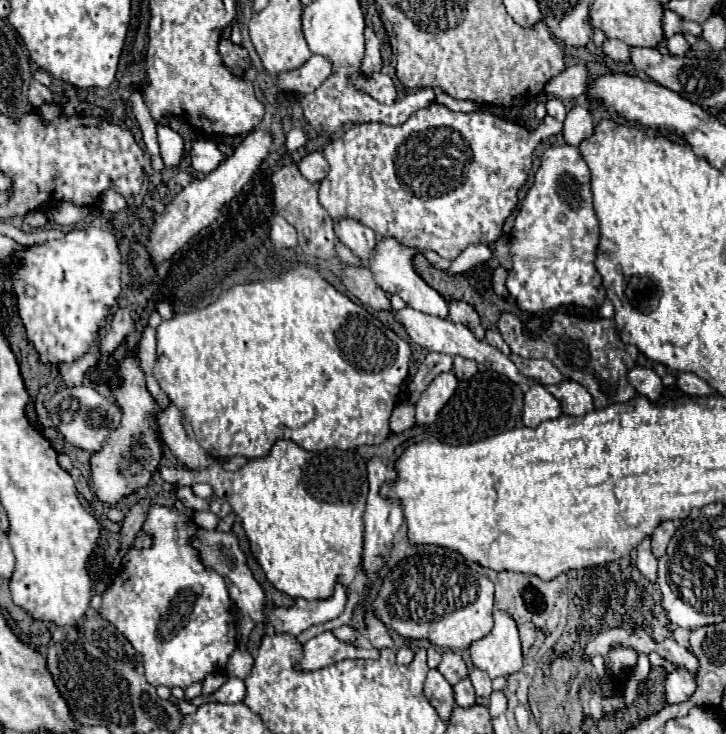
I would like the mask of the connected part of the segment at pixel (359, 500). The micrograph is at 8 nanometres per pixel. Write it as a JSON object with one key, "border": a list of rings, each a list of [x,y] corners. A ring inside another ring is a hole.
{"border":[[[278,439],[266,457],[250,459],[250,463],[246,463],[238,471],[224,471],[220,463],[214,463],[204,471],[192,471],[184,467],[162,467],[160,475],[168,483],[178,481],[178,487],[194,483],[212,485],[214,495],[226,499],[232,505],[232,511],[242,519],[254,557],[264,569],[268,581],[278,591],[294,599],[326,599],[332,597],[336,581],[342,581],[346,587],[354,581],[356,569],[362,563],[362,515],[368,495],[366,461],[356,451],[326,449],[314,453],[298,447],[290,439]]]}

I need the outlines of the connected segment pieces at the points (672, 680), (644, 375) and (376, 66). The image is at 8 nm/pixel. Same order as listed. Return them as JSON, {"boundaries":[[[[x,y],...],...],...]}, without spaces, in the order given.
{"boundaries":[[[[672,667],[666,673],[664,689],[666,689],[668,703],[680,703],[680,701],[688,699],[688,695],[692,695],[692,691],[696,689],[694,675],[690,671],[686,671],[684,667]]],[[[634,367],[630,373],[628,373],[628,381],[634,385],[634,389],[648,397],[650,401],[652,399],[660,399],[660,393],[662,393],[662,381],[660,377],[652,371],[652,369],[646,369],[646,367]]],[[[366,27],[364,35],[366,35],[366,57],[364,57],[364,63],[362,63],[362,73],[370,75],[370,73],[380,71],[380,67],[382,67],[380,41],[378,41],[378,37],[374,35],[374,31],[370,27]]]]}

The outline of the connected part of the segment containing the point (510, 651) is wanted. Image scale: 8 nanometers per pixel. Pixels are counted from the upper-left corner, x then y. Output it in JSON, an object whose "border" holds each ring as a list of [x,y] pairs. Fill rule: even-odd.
{"border":[[[494,611],[492,631],[470,645],[470,659],[492,679],[508,677],[522,667],[518,629],[508,613]]]}

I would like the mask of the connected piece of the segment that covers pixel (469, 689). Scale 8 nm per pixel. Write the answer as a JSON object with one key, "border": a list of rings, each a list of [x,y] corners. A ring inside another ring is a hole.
{"border":[[[462,679],[458,685],[454,685],[454,697],[456,697],[456,703],[460,707],[472,707],[474,705],[474,687],[470,683],[470,679]]]}

